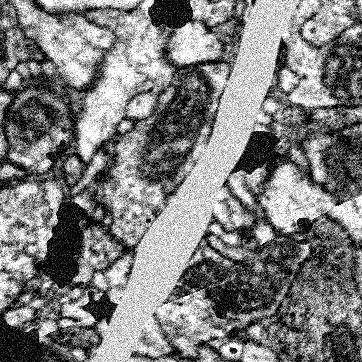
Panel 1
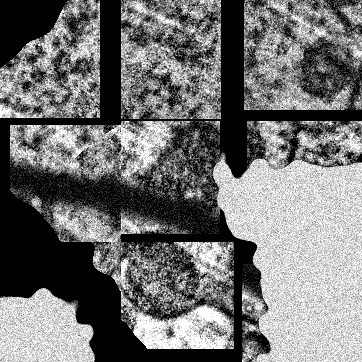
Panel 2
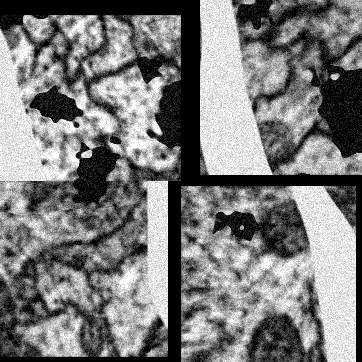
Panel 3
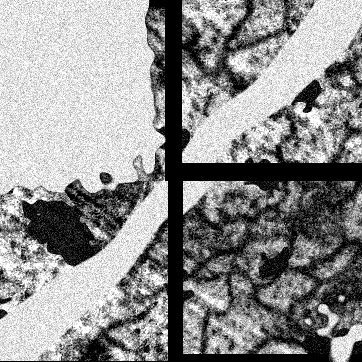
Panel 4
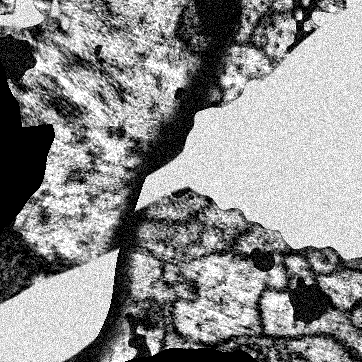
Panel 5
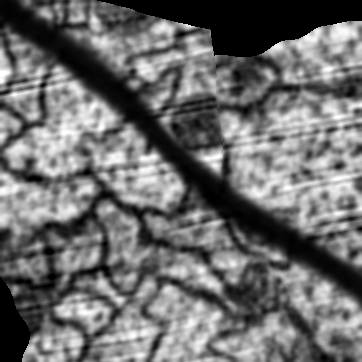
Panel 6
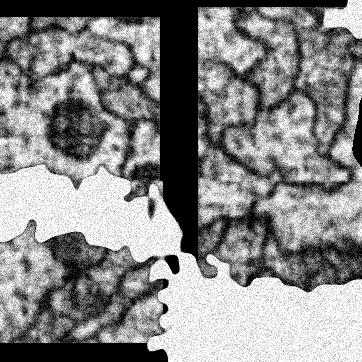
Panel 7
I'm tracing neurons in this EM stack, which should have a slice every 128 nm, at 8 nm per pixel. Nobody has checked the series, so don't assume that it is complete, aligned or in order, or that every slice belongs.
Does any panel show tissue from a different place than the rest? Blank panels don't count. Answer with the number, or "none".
1

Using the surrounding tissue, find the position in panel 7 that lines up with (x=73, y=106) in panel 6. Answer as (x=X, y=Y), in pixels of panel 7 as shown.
(x=292, y=129)

